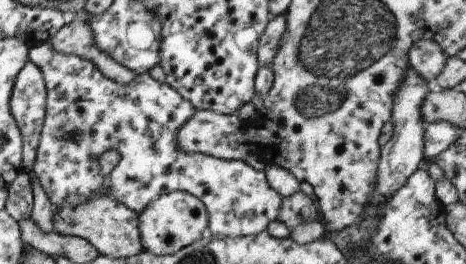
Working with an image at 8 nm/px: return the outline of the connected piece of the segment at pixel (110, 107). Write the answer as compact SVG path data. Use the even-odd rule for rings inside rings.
M48 40L31 44L29 60L42 71L47 90L44 126L32 173L41 181L49 201L56 209L67 203L79 205L95 195L107 193L139 214L149 202L181 190L193 194L205 204L208 226L214 238L257 235L266 231L271 221L279 220L282 197L269 185L264 171L257 171L241 160L185 153L177 147L177 131L193 117L196 109L185 98L180 99L167 82L159 83L147 72L137 74L131 83L121 85L105 77L91 61L53 51ZM111 147L117 149L121 159L105 177L99 172L98 161Z

